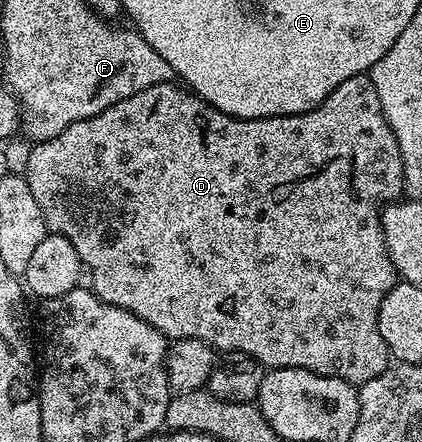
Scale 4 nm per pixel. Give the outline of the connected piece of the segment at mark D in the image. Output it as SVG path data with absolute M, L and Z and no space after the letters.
M364 75L345 79L345 83L341 83L341 87L334 89L316 109L311 109L308 113L285 115L284 117L234 117L215 109L208 101L203 101L195 96L182 84L166 81L157 87L145 87L145 91L137 91L137 95L133 95L129 99L121 99L121 103L101 111L95 117L65 127L65 131L61 131L61 135L48 141L32 144L30 147L32 149L31 154L27 157L25 176L29 183L29 191L33 191L33 199L37 199L37 207L41 207L43 221L50 232L65 235L65 239L69 239L69 243L73 243L73 247L77 247L77 255L81 255L84 270L89 274L89 277L91 273L90 288L105 303L121 307L125 311L137 315L137 319L145 319L145 323L157 327L157 331L161 331L163 336L168 339L201 339L212 349L222 351L224 354L244 353L249 355L268 370L308 369L317 375L350 381L352 385L358 387L364 385L369 379L377 379L377 375L381 375L389 367L387 344L385 339L381 339L381 331L379 330L379 312L385 295L397 284L397 274L389 259L389 251L383 233L382 216L383 210L388 205L400 200L404 196L405 190L403 188L401 147L397 147L397 139L385 119L385 111L381 111L381 99L377 99L377 87L373 87L370 76Z

